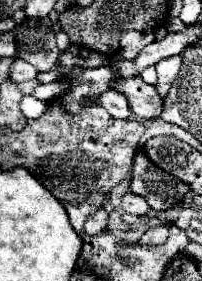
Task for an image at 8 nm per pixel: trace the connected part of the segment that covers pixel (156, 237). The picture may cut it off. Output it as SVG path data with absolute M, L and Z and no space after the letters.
M159 225L159 227L153 227L149 231L145 231L145 235L139 239L141 245L155 245L155 243L163 243L165 237L169 233L169 225Z

